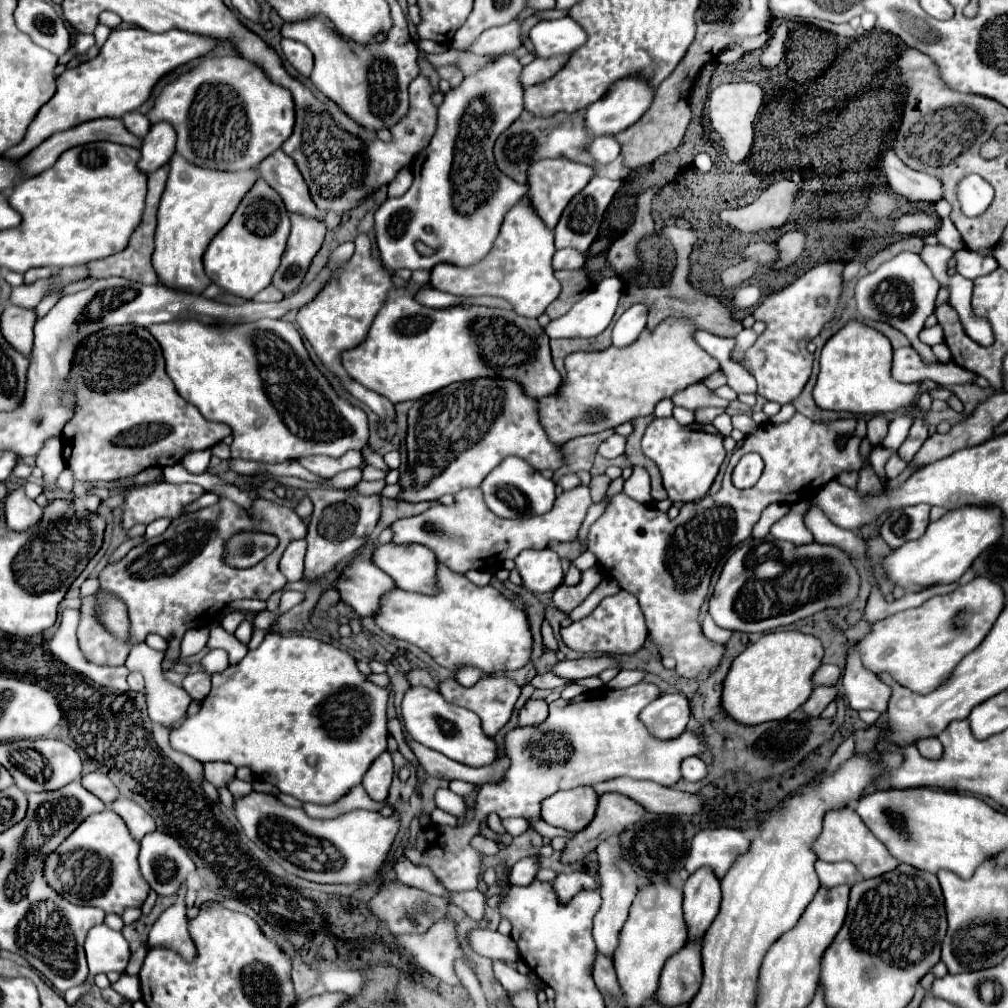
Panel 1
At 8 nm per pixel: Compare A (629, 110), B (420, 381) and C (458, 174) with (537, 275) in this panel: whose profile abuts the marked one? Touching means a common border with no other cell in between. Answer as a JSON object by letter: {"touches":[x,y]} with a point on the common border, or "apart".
{"A":"apart","B":{"touches":[521,315]},"C":{"touches":[492,244]}}

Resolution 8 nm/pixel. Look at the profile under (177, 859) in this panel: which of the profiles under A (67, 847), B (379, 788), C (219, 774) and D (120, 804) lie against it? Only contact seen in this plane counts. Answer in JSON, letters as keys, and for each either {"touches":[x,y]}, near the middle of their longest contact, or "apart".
{"A":{"touches":[139,867]},"B":"apart","C":"apart","D":{"touches":[147,833]}}

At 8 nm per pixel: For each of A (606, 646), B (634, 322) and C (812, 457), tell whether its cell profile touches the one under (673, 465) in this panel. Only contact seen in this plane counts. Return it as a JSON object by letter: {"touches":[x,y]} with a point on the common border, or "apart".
{"A":"apart","B":"apart","C":{"touches":[693,501]}}

